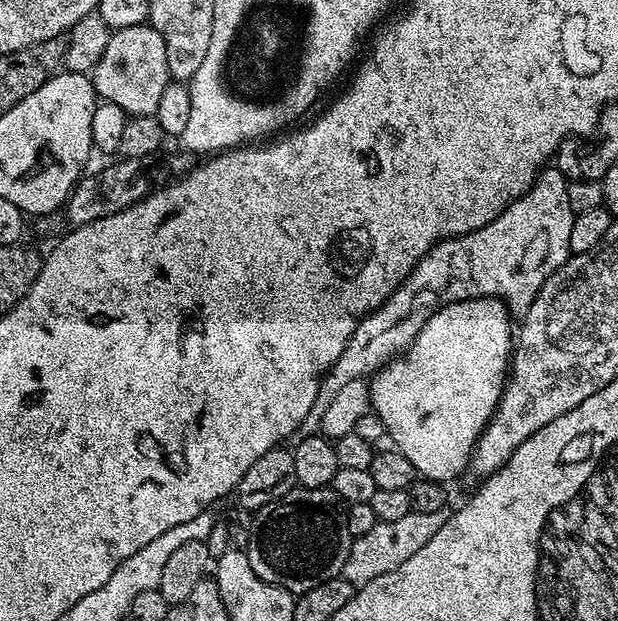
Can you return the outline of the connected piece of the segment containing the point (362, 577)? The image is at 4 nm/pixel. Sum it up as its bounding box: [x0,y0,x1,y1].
[342,505,453,589]

